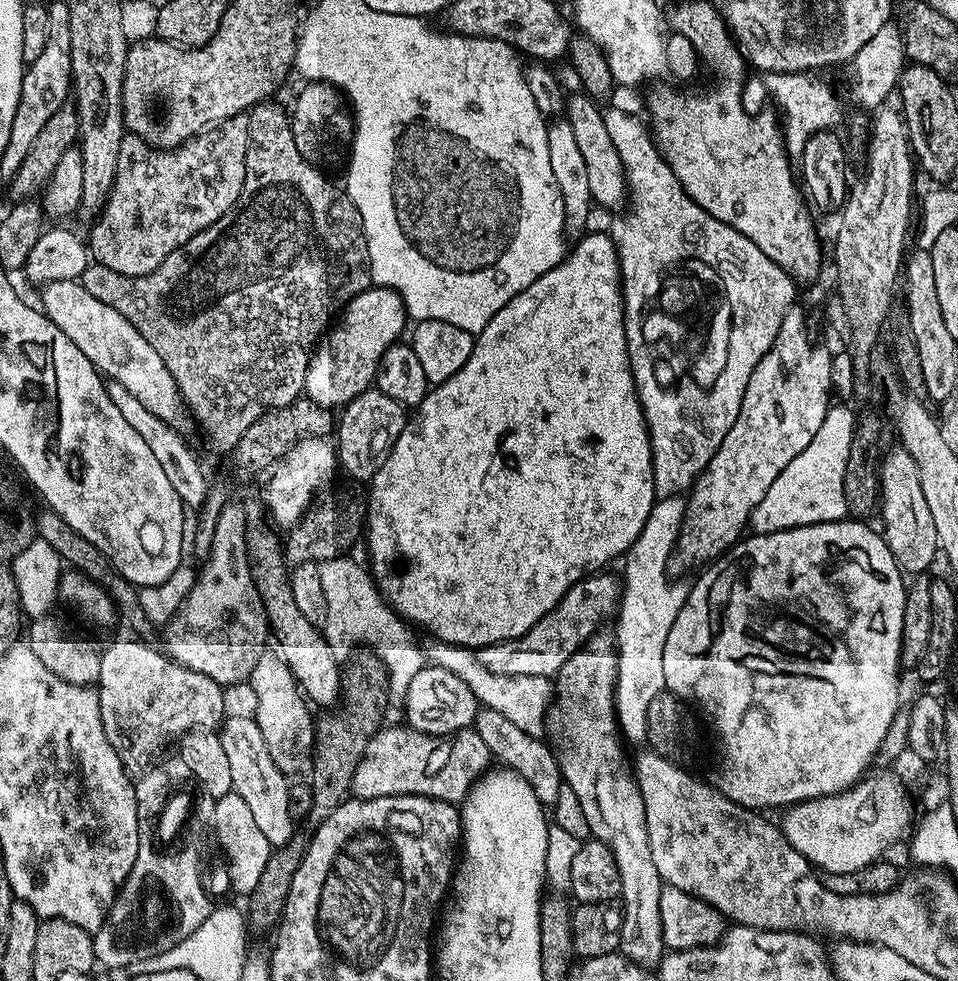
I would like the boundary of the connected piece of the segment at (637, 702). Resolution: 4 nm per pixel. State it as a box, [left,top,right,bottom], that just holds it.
[614,495,689,744]

